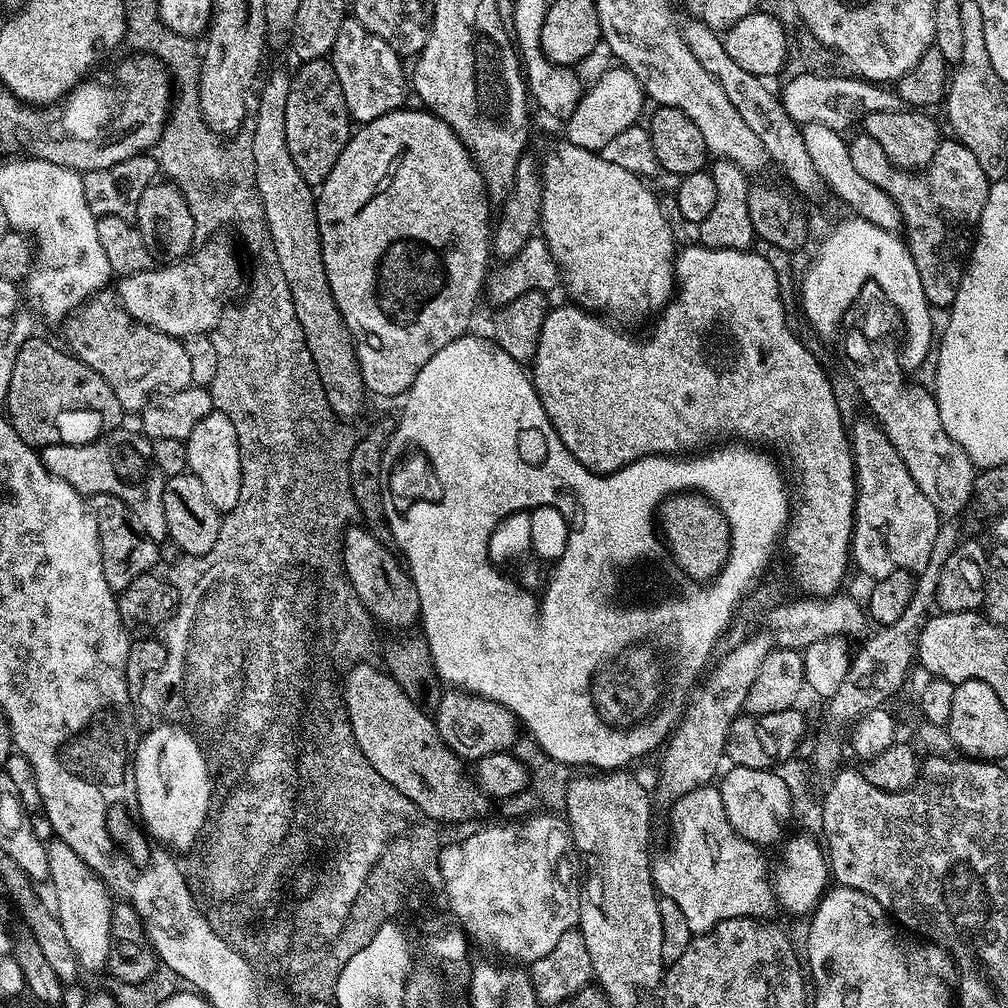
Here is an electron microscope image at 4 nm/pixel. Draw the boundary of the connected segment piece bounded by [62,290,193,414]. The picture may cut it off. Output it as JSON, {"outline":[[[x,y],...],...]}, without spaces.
{"outline":[[[108,290],[97,292],[85,304],[69,311],[62,328],[67,351],[101,376],[114,390],[114,398],[118,398],[125,413],[140,414],[149,400],[165,390],[174,392],[193,386],[184,340],[135,320]]]}

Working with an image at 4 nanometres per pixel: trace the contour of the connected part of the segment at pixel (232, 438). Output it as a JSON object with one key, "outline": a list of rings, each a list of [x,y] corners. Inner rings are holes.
{"outline":[[[213,410],[192,430],[186,439],[188,446],[188,471],[202,482],[206,490],[206,498],[221,514],[227,514],[238,506],[238,498],[242,494],[242,458],[238,446],[238,430],[234,430],[234,422],[226,418],[226,414]]]}

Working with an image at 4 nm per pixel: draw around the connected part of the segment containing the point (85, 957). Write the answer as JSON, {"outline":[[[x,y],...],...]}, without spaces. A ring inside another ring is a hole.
{"outline":[[[55,838],[47,841],[48,849],[48,880],[52,888],[56,891],[56,904],[54,911],[58,919],[62,922],[62,930],[66,933],[66,942],[70,942],[70,950],[74,950],[76,961],[85,973],[96,972],[99,968],[107,969],[110,964],[110,957],[114,952],[114,916],[112,920],[112,900],[113,893],[109,892],[108,885],[89,868],[66,842]]]}

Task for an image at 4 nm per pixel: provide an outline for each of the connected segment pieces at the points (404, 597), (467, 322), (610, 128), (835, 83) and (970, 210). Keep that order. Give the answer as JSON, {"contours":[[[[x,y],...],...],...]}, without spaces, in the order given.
{"contours":[[[[349,527],[343,533],[344,569],[348,580],[354,586],[358,598],[363,602],[373,621],[385,624],[388,628],[408,630],[420,619],[420,599],[412,581],[411,571],[402,563],[395,551],[390,552],[385,541],[367,527]]],[[[403,106],[393,112],[382,114],[368,123],[361,123],[351,133],[345,148],[338,155],[330,174],[318,188],[316,197],[316,213],[318,214],[318,230],[322,242],[322,262],[326,266],[326,278],[330,282],[330,290],[334,294],[334,302],[344,319],[344,325],[352,333],[356,345],[356,360],[360,364],[360,373],[364,379],[365,389],[376,396],[403,397],[412,387],[414,378],[442,350],[442,346],[450,346],[459,336],[465,335],[472,324],[472,315],[476,312],[476,303],[486,288],[490,275],[488,256],[492,252],[493,221],[488,221],[488,204],[490,197],[484,187],[484,175],[472,157],[468,147],[442,122],[433,112],[421,110],[419,107]]],[[[615,66],[604,72],[592,84],[592,89],[585,91],[580,97],[574,114],[566,121],[568,128],[567,143],[582,146],[591,152],[600,152],[602,148],[612,144],[618,134],[635,125],[641,118],[640,111],[646,103],[645,90],[639,78],[628,67]]],[[[801,71],[781,90],[780,97],[784,109],[797,124],[822,124],[846,132],[854,122],[859,123],[870,113],[884,112],[890,108],[890,94],[892,98],[891,87],[882,82]]],[[[863,134],[851,137],[848,149],[858,174],[894,198],[904,218],[903,231],[908,232],[906,243],[914,258],[914,266],[918,266],[918,278],[922,278],[922,290],[926,290],[929,304],[936,310],[951,309],[954,298],[958,298],[958,286],[964,277],[976,225],[982,218],[990,187],[988,175],[982,170],[978,158],[974,158],[968,148],[961,147],[959,176],[955,166],[944,164],[940,154],[923,170],[894,166],[894,162],[886,158],[882,146],[878,146],[874,138]]]]}

